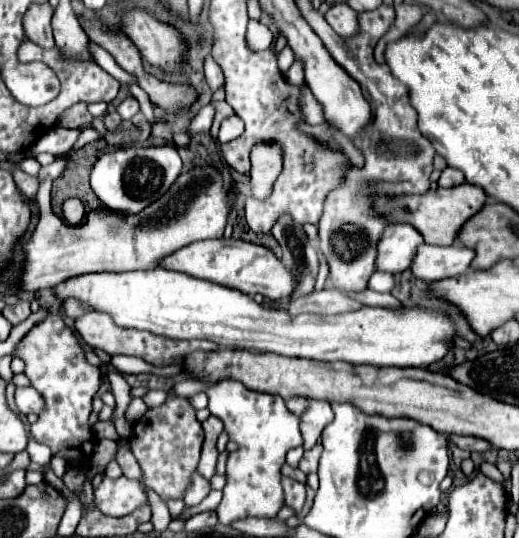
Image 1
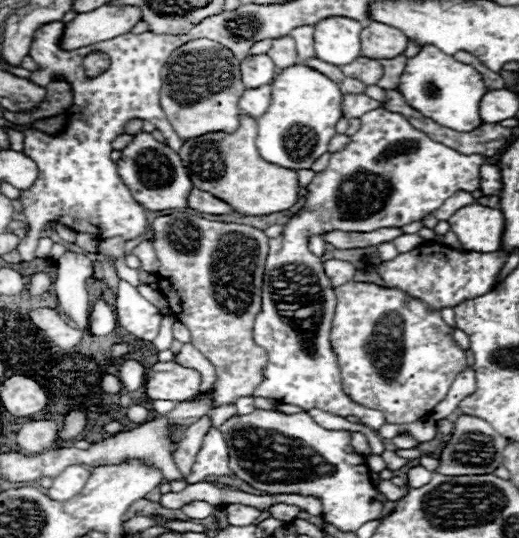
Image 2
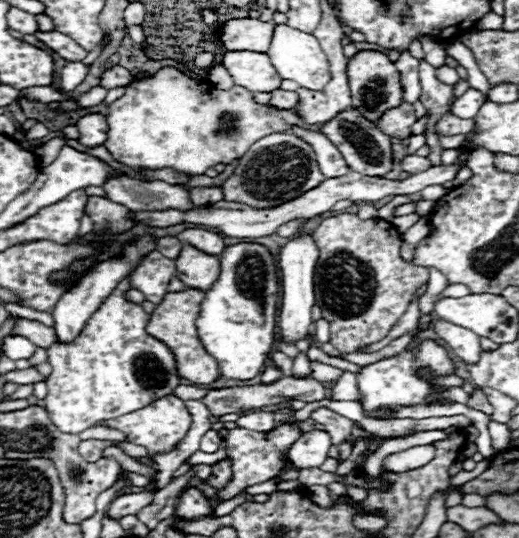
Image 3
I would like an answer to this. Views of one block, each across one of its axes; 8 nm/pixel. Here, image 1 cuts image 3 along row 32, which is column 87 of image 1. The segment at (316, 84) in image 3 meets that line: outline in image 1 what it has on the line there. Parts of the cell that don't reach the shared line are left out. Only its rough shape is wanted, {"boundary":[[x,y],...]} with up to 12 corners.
{"boundary":[[164,268],[56,284],[120,328],[218,348],[428,368],[452,322],[288,316]]}

